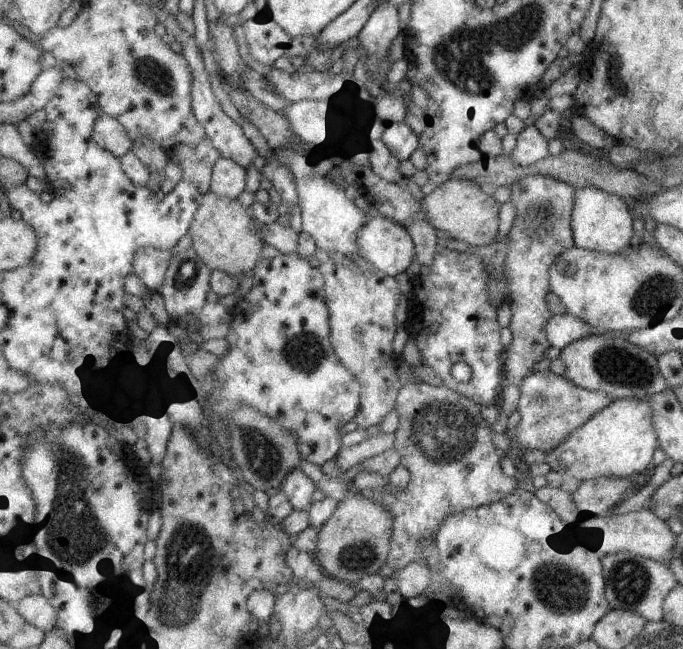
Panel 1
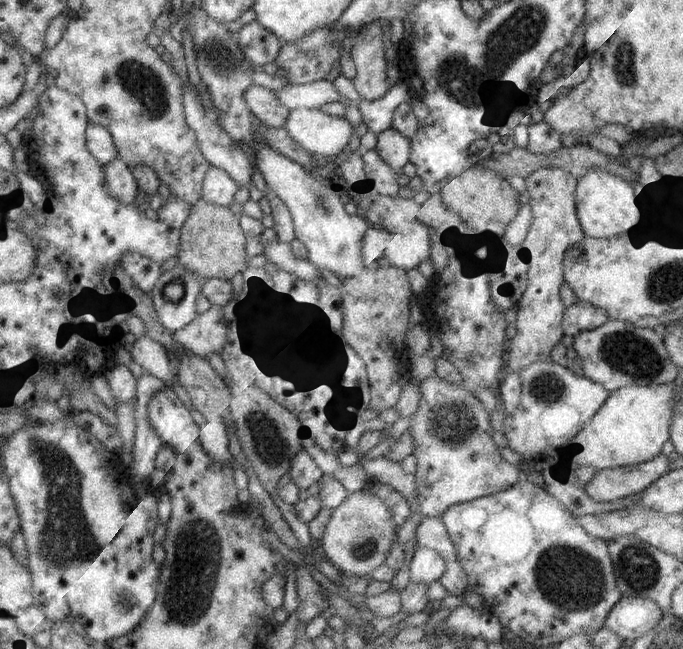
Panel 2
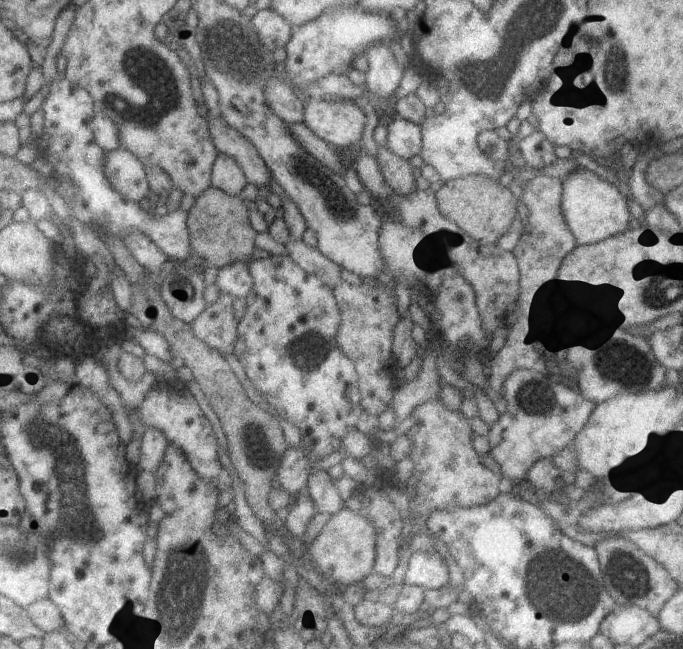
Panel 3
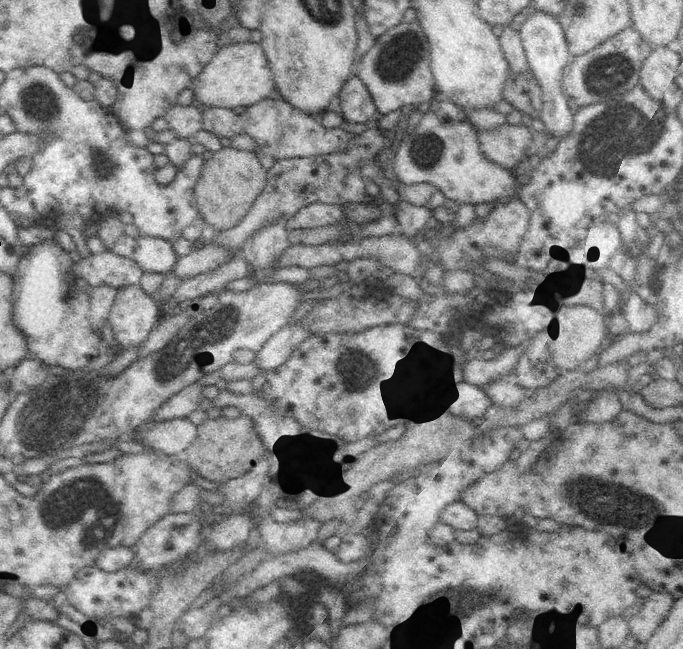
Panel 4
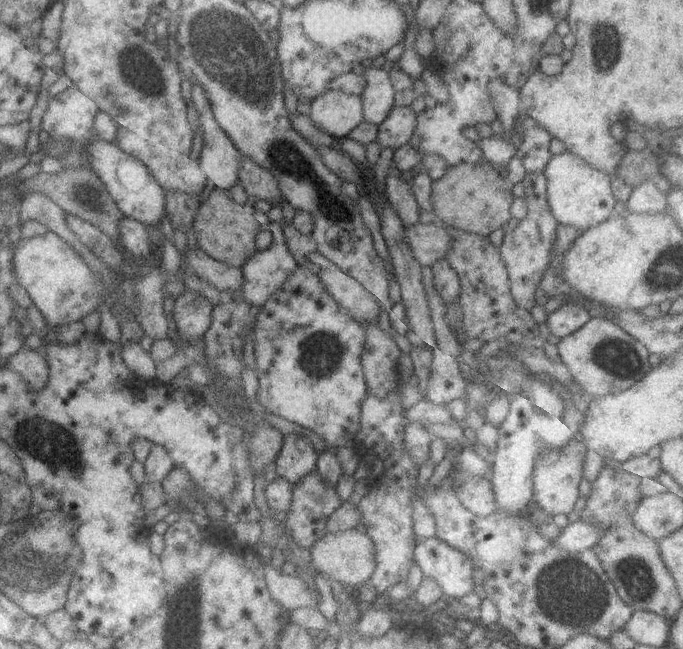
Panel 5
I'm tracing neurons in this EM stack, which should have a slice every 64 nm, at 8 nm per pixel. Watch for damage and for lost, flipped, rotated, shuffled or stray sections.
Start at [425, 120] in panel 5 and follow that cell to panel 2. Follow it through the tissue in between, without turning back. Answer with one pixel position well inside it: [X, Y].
[472, 74]

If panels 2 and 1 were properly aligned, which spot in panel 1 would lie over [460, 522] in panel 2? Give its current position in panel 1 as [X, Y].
[451, 531]

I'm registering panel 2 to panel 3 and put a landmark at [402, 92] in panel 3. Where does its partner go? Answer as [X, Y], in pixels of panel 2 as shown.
[393, 101]

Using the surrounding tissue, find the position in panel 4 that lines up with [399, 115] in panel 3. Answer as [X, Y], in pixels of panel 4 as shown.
[131, 259]

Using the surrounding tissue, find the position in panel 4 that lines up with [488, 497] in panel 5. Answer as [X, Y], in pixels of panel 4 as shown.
[513, 215]

